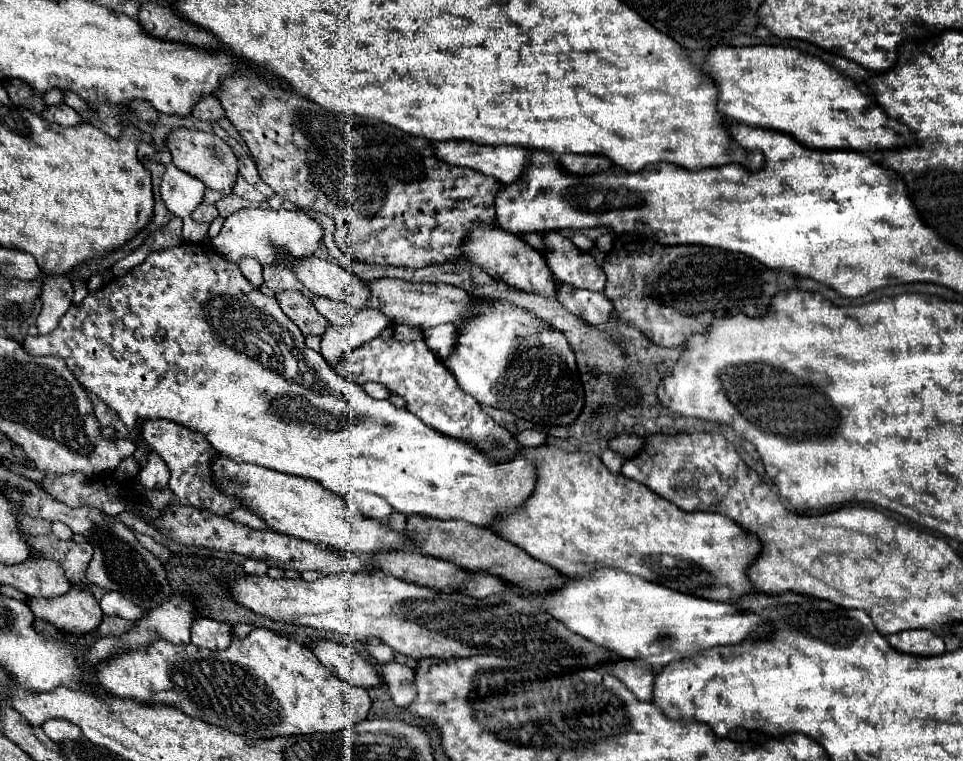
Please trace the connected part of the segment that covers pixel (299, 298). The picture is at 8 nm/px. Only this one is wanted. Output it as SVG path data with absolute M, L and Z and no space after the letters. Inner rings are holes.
M285 290L285 292L277 292L275 294L281 310L295 320L295 324L299 324L301 332L307 334L323 334L325 328L329 326L329 322L315 310L315 306L311 304L311 300L297 292L297 290Z

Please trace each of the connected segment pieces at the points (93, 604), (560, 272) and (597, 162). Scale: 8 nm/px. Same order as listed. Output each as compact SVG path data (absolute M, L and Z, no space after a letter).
M73 584L73 588L55 598L29 598L27 604L37 618L43 618L67 632L93 632L103 618L99 602L87 586Z
M545 232L543 236L543 258L547 268L559 282L587 288L595 292L603 292L605 288L605 274L595 264L593 256L585 250L573 246L569 238L559 232Z
M563 154L559 156L559 164L565 172L597 174L599 170L607 170L611 166L611 160L595 154Z

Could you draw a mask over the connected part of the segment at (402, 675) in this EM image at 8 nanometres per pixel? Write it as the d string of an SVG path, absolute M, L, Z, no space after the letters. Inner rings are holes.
M387 662L375 666L383 684L387 686L393 702L401 708L407 708L415 700L415 686L413 686L413 672L409 666L399 662Z

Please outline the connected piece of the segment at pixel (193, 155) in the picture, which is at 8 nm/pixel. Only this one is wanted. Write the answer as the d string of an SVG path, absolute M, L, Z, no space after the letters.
M173 128L171 134L167 134L167 150L173 156L173 164L195 176L205 184L205 188L215 190L215 192L231 192L237 182L237 158L231 150L231 146L221 140L215 134L205 134L199 130L189 130L189 128Z

